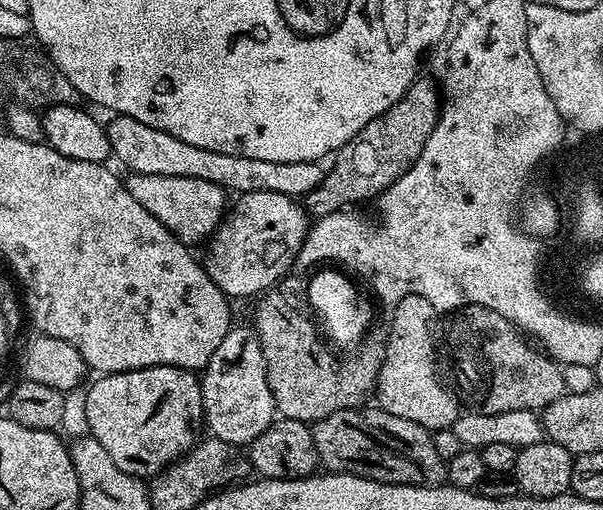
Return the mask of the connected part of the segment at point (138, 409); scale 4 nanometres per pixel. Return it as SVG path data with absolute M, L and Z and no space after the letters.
M146 367L145 369L137 369L136 371L122 371L121 373L113 373L112 375L100 374L99 379L91 388L86 388L85 408L86 420L88 421L88 429L90 438L96 439L98 443L105 449L105 453L109 453L109 457L113 457L117 469L121 469L130 475L138 475L140 477L154 477L159 472L164 471L166 467L171 466L176 459L180 458L184 453L191 450L200 438L199 427L204 426L203 422L203 398L201 397L201 379L194 371L182 371L180 367Z

